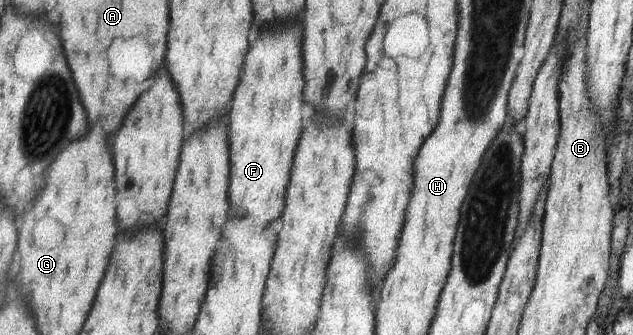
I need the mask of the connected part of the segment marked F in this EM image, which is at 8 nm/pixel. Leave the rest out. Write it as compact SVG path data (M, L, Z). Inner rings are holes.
M287 24L285 26L275 26L273 30L263 30L259 32L259 38L251 44L251 52L247 54L247 64L245 64L245 70L243 70L243 80L235 92L235 100L233 100L233 108L230 108L229 120L229 144L231 149L231 180L229 188L229 204L231 205L231 213L237 214L237 210L241 212L249 212L259 224L273 224L273 220L279 220L282 218L282 212L286 207L286 194L287 187L291 182L291 171L293 168L295 153L303 134L303 92L305 92L305 76L303 76L303 48L301 48L301 38L299 38L299 30L297 30L297 24L293 24L289 30L287 30Z

